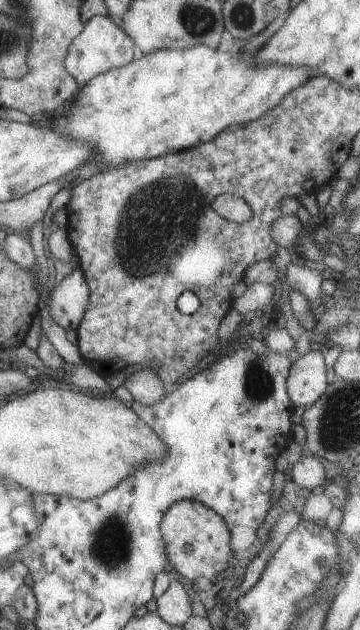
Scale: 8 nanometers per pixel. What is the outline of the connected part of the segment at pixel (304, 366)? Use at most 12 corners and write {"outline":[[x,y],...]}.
{"outline":[[315,342],[291,365],[287,386],[294,406],[312,407],[329,386]]}

